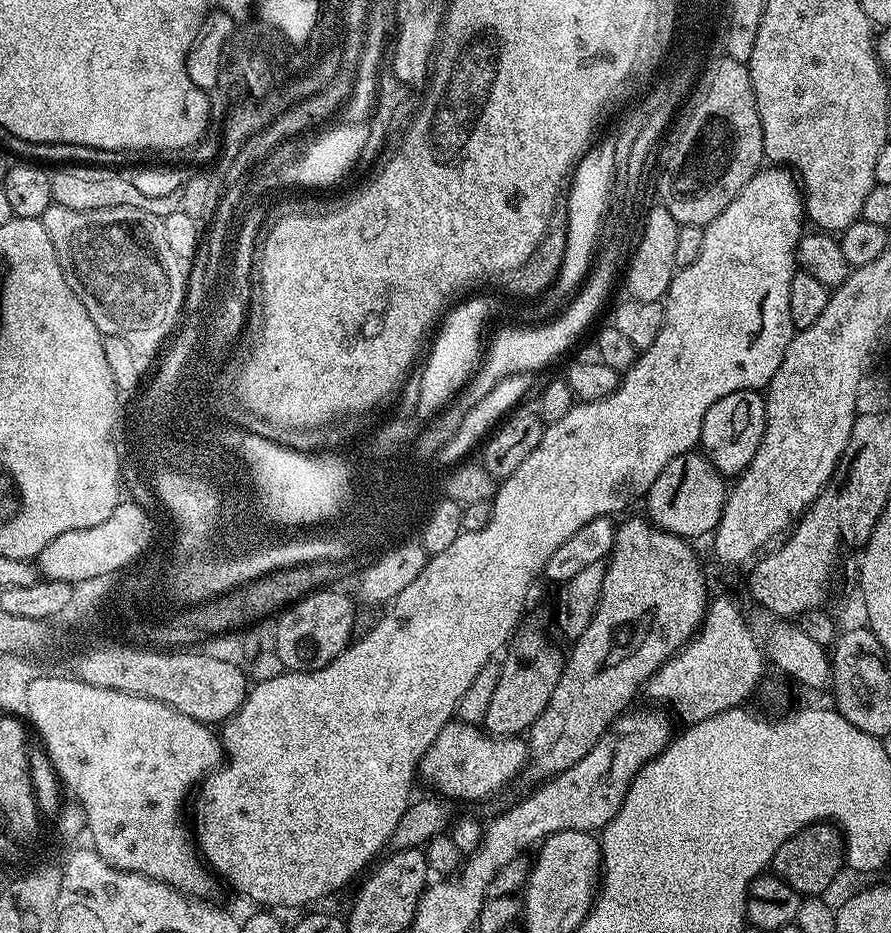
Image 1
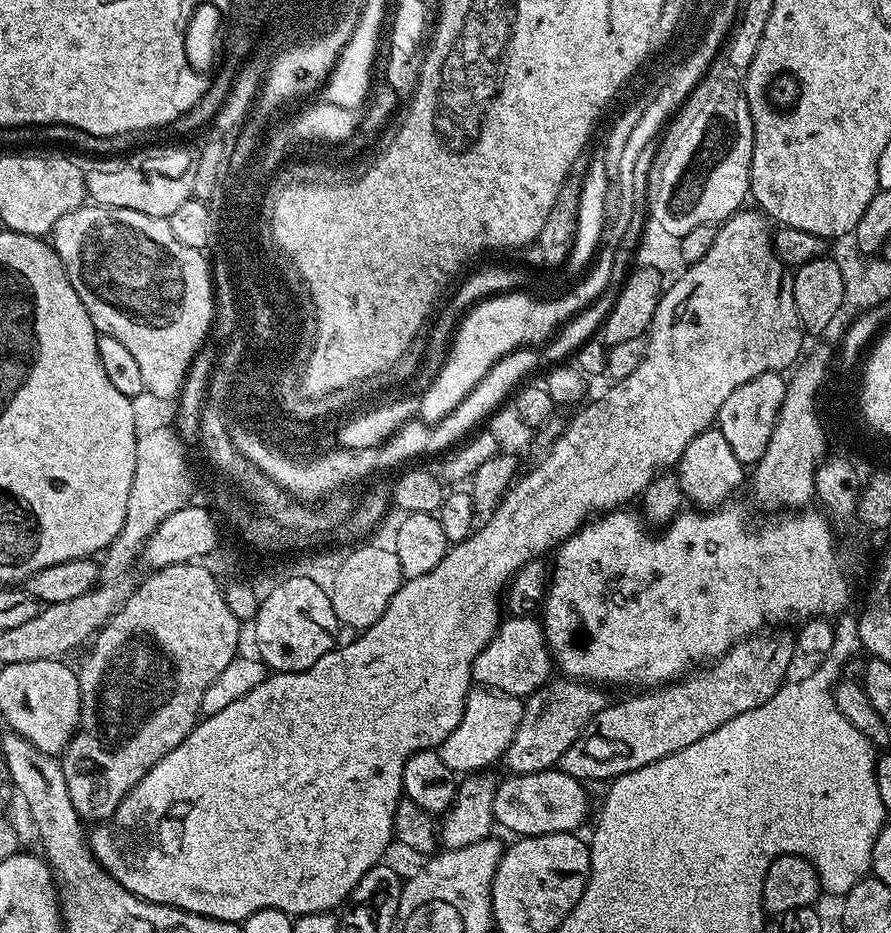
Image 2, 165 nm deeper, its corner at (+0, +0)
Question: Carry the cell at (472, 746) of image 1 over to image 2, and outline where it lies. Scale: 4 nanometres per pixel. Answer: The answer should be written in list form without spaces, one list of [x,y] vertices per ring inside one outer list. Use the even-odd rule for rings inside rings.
[[[559,767],[547,768],[534,774],[512,774],[509,780],[500,780],[496,786],[496,797],[494,798],[494,814],[496,824],[504,827],[508,832],[516,832],[517,837],[541,836],[542,834],[562,834],[563,832],[579,833],[584,819],[588,816],[588,792],[583,783],[574,779],[570,774],[560,771]]]

